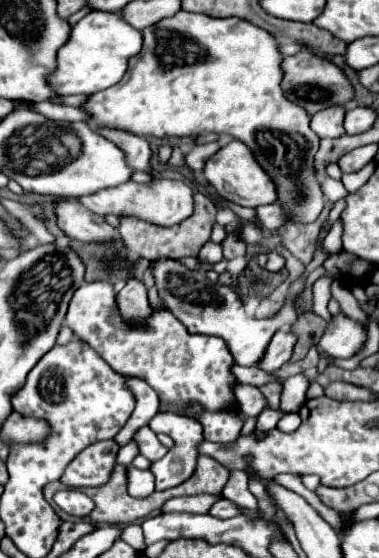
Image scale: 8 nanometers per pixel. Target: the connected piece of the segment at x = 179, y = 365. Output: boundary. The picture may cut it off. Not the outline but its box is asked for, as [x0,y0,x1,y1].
[65,281,239,415]

